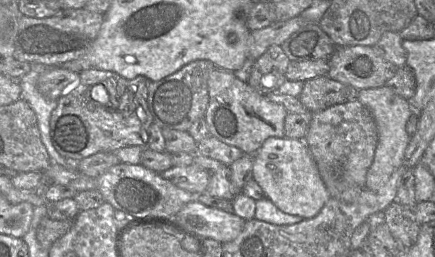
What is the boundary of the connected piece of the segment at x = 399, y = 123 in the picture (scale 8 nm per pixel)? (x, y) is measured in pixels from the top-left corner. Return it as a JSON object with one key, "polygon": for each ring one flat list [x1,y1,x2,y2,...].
{"polygon":[[386,85,359,90,357,100,371,112,377,126,378,143,373,162,367,171,365,187,368,190,378,190,404,165,405,151,411,138,407,133,406,124,412,115,412,107,408,100,397,95]]}

